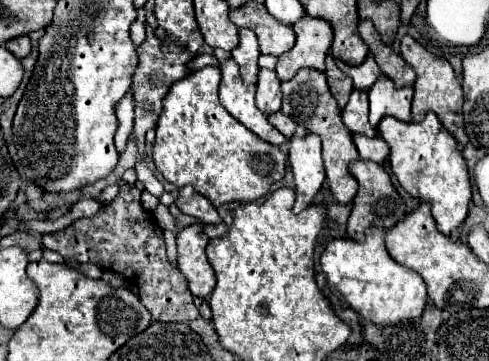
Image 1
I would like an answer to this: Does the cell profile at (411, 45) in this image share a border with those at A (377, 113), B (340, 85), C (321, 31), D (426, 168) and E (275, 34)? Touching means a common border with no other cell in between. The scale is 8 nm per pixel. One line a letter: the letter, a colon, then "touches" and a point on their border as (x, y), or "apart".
A: touches (411, 103)
B: apart
C: apart
D: touches (441, 125)
E: apart

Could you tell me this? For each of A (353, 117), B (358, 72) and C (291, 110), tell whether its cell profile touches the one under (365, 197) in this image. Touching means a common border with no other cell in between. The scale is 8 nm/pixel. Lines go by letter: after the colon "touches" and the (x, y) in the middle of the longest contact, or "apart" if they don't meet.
A: apart
B: apart
C: touches (354, 178)

